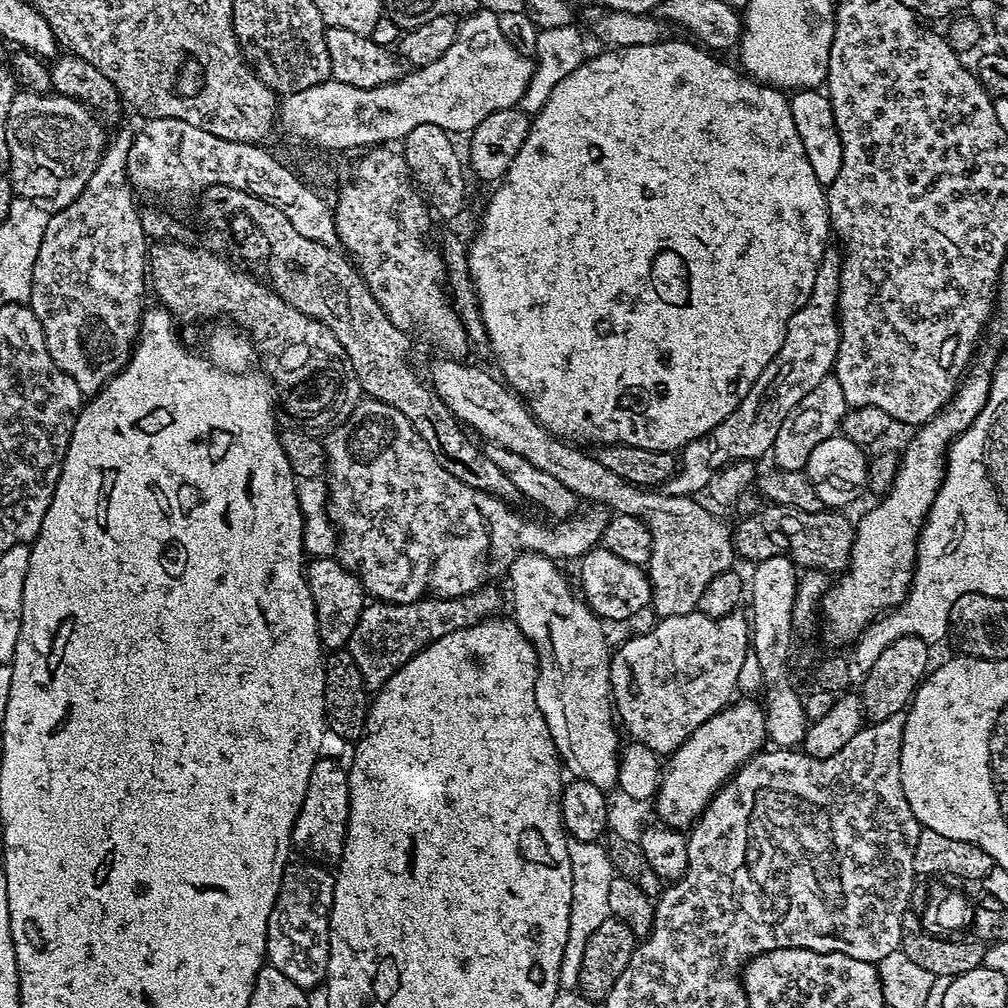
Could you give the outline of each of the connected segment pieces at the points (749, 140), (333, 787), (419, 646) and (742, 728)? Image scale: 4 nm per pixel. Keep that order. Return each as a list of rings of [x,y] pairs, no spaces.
[[[665,38],[657,44],[646,46],[628,46],[626,48],[613,48],[600,50],[596,57],[588,58],[584,64],[571,76],[561,82],[555,89],[546,105],[536,113],[531,121],[528,138],[510,170],[495,185],[496,193],[488,200],[488,209],[484,212],[484,221],[480,224],[480,233],[473,238],[472,244],[467,245],[468,271],[470,284],[476,287],[475,299],[478,301],[479,319],[484,319],[484,328],[488,331],[488,340],[492,343],[492,352],[500,363],[499,375],[503,377],[509,388],[528,405],[528,411],[535,416],[536,421],[546,431],[554,436],[567,438],[572,442],[589,440],[592,446],[605,444],[625,444],[638,446],[646,450],[666,450],[676,452],[683,450],[690,442],[706,436],[718,422],[722,422],[746,398],[750,386],[758,382],[758,374],[770,366],[774,354],[782,346],[782,338],[786,338],[786,326],[792,315],[810,298],[810,290],[814,290],[814,278],[818,266],[822,262],[824,253],[829,247],[830,225],[828,222],[828,198],[825,185],[814,178],[814,169],[810,166],[810,158],[804,153],[802,138],[798,136],[798,126],[794,126],[794,114],[789,97],[781,89],[770,88],[767,84],[759,83],[745,74],[739,67],[731,68],[719,60],[719,55],[697,46],[695,43],[682,40]]]
[[[319,759],[306,790],[306,798],[302,810],[296,819],[292,831],[292,842],[297,853],[301,852],[303,859],[315,862],[321,866],[336,866],[344,858],[344,843],[348,833],[350,818],[350,782],[348,768],[337,761]]]
[[[425,598],[415,600],[413,604],[376,602],[365,607],[362,618],[346,645],[347,651],[352,651],[351,663],[356,664],[362,674],[365,689],[383,688],[406,661],[417,656],[435,640],[441,640],[457,628],[465,627],[469,617],[467,618],[468,608],[464,604],[467,603],[457,603],[452,598]]]
[[[740,698],[729,704],[711,716],[690,738],[686,738],[678,751],[672,753],[663,769],[660,788],[654,797],[661,825],[677,830],[691,829],[712,797],[735,776],[736,769],[765,747],[769,739],[765,709],[754,701],[752,698]]]

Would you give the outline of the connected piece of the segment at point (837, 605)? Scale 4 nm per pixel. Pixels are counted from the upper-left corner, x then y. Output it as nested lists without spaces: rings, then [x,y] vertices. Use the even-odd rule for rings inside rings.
[[[979,353],[978,359],[961,379],[952,399],[940,409],[932,420],[919,425],[912,441],[904,448],[904,457],[898,460],[892,486],[883,493],[881,504],[876,504],[855,525],[856,537],[852,547],[852,559],[840,580],[824,593],[822,610],[828,620],[822,632],[836,644],[851,645],[860,633],[885,610],[899,608],[912,588],[912,576],[916,573],[916,546],[920,532],[932,508],[934,498],[944,480],[948,449],[953,440],[972,425],[974,418],[986,406],[988,392],[992,388],[992,374],[998,359],[997,353]]]

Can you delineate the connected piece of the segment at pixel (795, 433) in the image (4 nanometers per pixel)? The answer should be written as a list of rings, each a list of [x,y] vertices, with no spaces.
[[[829,374],[798,402],[794,410],[782,422],[778,428],[778,438],[774,438],[774,446],[770,453],[771,459],[776,459],[775,467],[781,472],[799,472],[807,469],[808,459],[818,446],[818,442],[826,442],[826,438],[837,435],[841,431],[844,416],[847,415],[850,406],[846,402],[846,394],[842,392],[842,386],[838,386],[835,375]]]

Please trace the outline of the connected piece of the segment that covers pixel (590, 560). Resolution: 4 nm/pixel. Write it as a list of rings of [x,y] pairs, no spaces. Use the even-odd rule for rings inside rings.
[[[597,546],[591,552],[586,553],[579,561],[580,584],[584,587],[582,596],[587,601],[589,608],[593,610],[604,622],[610,620],[628,620],[631,616],[636,616],[645,607],[646,609],[652,603],[652,582],[649,573],[641,565],[625,562],[618,558],[610,549],[603,546]]]

